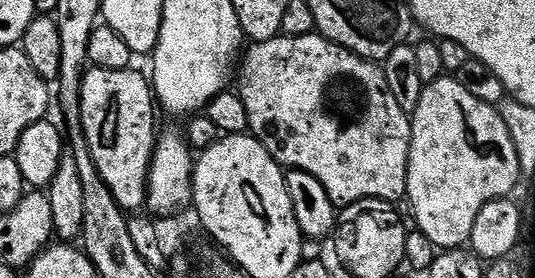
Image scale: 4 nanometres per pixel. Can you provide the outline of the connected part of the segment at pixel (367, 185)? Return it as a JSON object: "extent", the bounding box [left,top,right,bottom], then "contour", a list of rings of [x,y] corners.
{"extent":[236,32,412,204],"contour":[[[317,32],[308,36],[292,36],[291,38],[279,36],[267,42],[255,42],[245,51],[240,62],[240,73],[236,78],[236,92],[244,100],[244,108],[248,108],[249,133],[257,138],[260,144],[264,144],[264,148],[277,160],[279,166],[292,170],[303,170],[312,176],[316,176],[316,180],[320,180],[320,184],[324,184],[324,192],[328,192],[328,196],[334,203],[349,204],[364,201],[366,198],[373,198],[398,204],[400,200],[403,201],[406,198],[408,156],[410,155],[410,141],[412,140],[411,115],[406,114],[404,108],[400,108],[399,102],[392,97],[392,92],[388,88],[386,71],[379,63],[370,62],[367,58],[356,56],[350,50],[345,50],[343,46],[329,42]]]}

